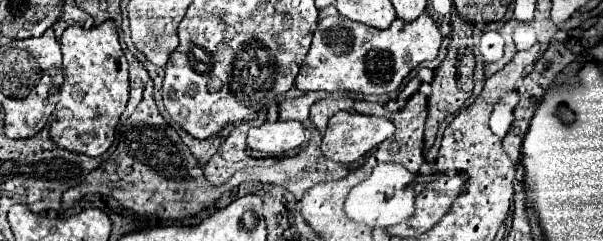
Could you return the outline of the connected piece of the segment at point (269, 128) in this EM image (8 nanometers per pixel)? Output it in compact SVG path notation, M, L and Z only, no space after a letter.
M275 121L263 123L261 127L249 129L247 145L255 151L283 153L297 149L305 143L305 131L299 121Z

